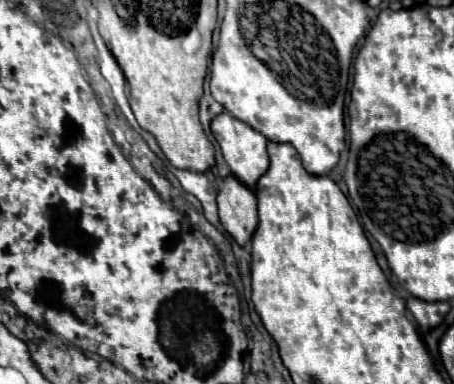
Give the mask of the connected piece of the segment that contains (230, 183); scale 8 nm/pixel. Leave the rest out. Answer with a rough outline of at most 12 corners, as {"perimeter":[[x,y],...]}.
{"perimeter":[[234,174],[220,182],[220,222],[244,246],[258,226],[256,194]]}

